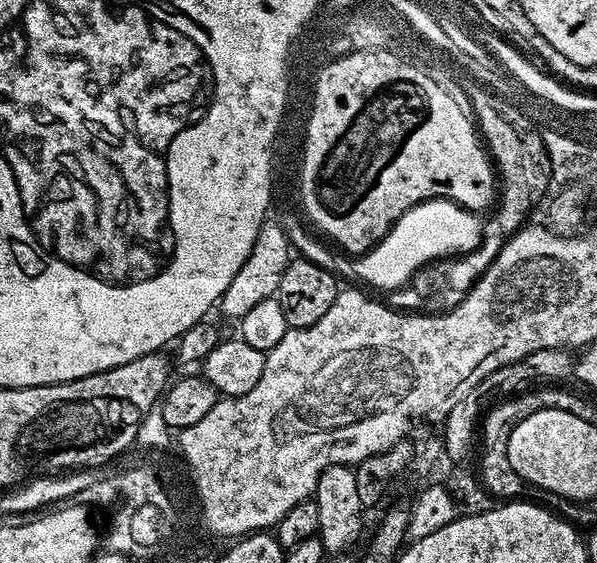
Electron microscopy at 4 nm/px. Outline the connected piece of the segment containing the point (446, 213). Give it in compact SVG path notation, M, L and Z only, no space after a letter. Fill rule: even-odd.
M428 200L425 204L418 204L394 223L390 233L379 244L353 261L353 275L367 280L374 288L409 285L418 269L443 258L470 253L478 247L483 237L483 221L478 219L475 213L459 208L450 200Z

